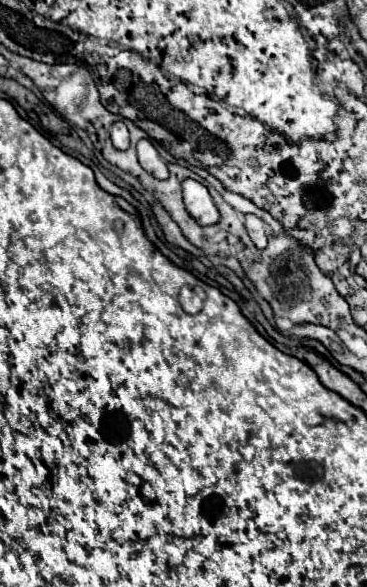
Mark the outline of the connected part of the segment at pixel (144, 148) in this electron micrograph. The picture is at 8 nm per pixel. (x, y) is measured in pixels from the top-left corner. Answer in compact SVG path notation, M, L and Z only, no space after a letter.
M141 139L137 143L137 155L139 155L141 167L145 171L149 171L153 177L157 177L157 179L167 179L169 177L167 163L159 157L157 149L153 147L153 143L149 139Z

